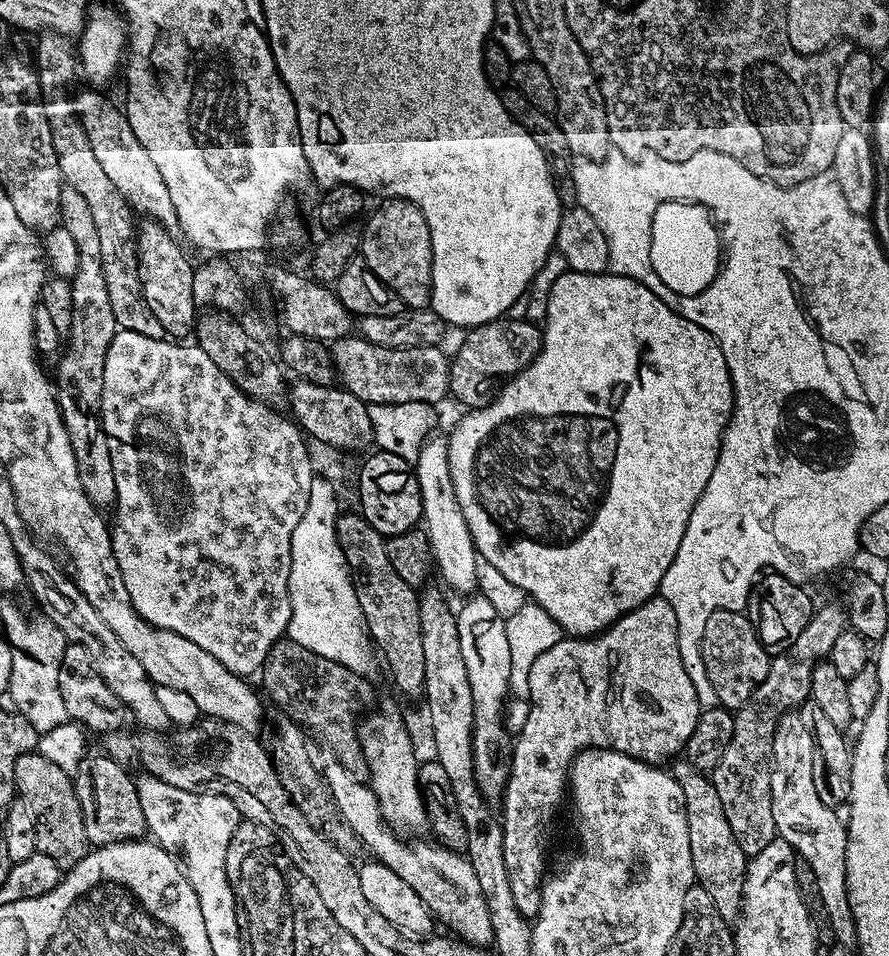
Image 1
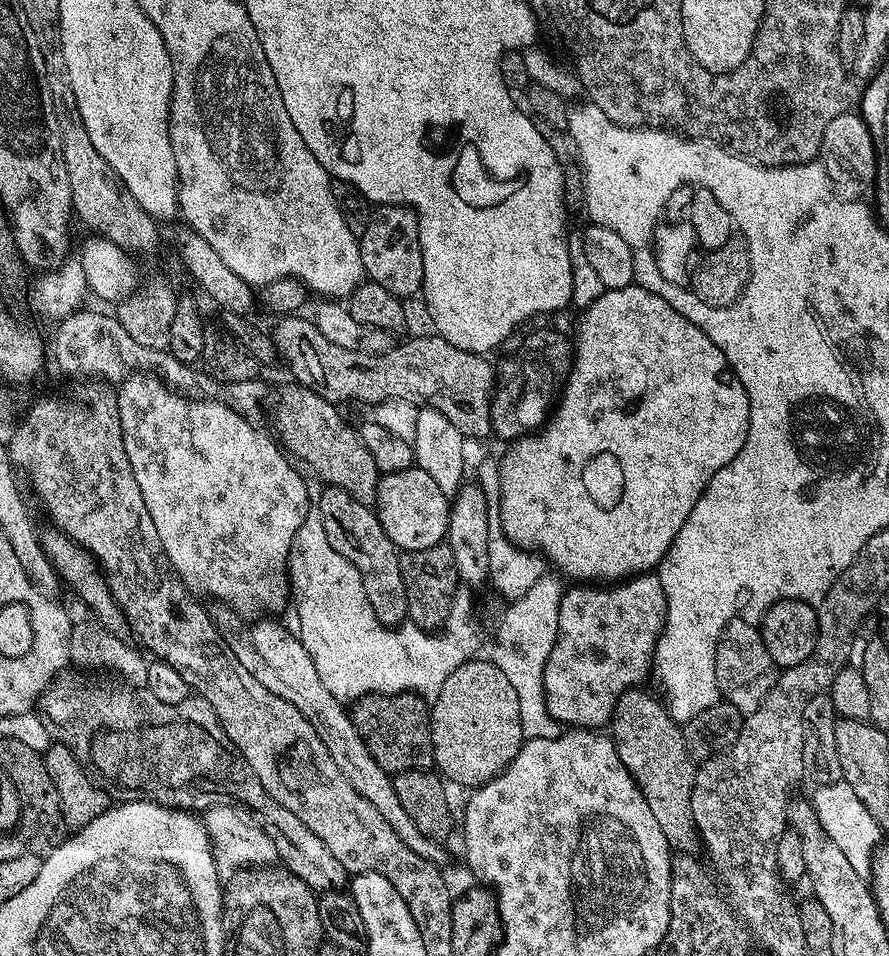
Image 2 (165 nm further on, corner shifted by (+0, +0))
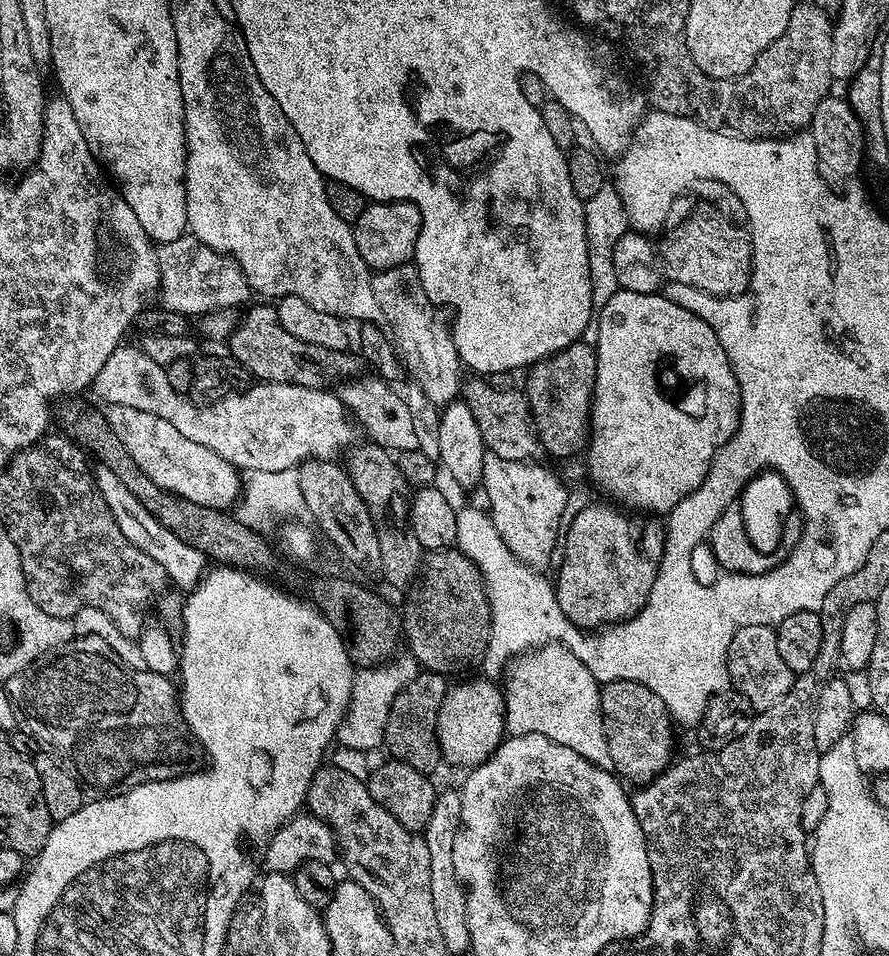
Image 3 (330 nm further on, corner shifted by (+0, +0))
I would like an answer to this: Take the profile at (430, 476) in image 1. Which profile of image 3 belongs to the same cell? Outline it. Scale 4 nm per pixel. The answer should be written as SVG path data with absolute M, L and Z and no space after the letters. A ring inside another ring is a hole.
M415 263L387 268L376 272L372 278L374 298L384 315L383 323L396 345L396 351L403 367L416 379L420 392L435 406L452 403L462 392L462 365L460 355L454 346L452 329L440 321L437 305L433 304L422 286Z

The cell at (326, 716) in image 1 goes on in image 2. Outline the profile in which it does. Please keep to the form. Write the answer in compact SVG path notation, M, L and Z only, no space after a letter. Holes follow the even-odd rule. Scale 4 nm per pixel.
M415 691L399 694L361 696L351 705L350 713L358 734L365 740L374 762L389 774L428 770L433 767L429 705Z

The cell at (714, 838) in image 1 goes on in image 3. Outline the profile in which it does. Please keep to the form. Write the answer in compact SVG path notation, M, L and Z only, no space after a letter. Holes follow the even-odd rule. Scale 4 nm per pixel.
M615 680L601 687L600 709L612 767L625 781L633 780L633 785L636 786L649 784L673 763L674 721L668 714L668 707L662 698L658 698L658 694L654 694L654 690L637 680Z

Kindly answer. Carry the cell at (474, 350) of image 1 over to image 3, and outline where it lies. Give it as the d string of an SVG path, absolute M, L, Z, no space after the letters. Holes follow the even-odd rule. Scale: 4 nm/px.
M577 342L527 369L522 388L532 411L532 426L539 443L552 456L568 460L585 451L590 439L590 413L596 381L596 350L591 343Z

